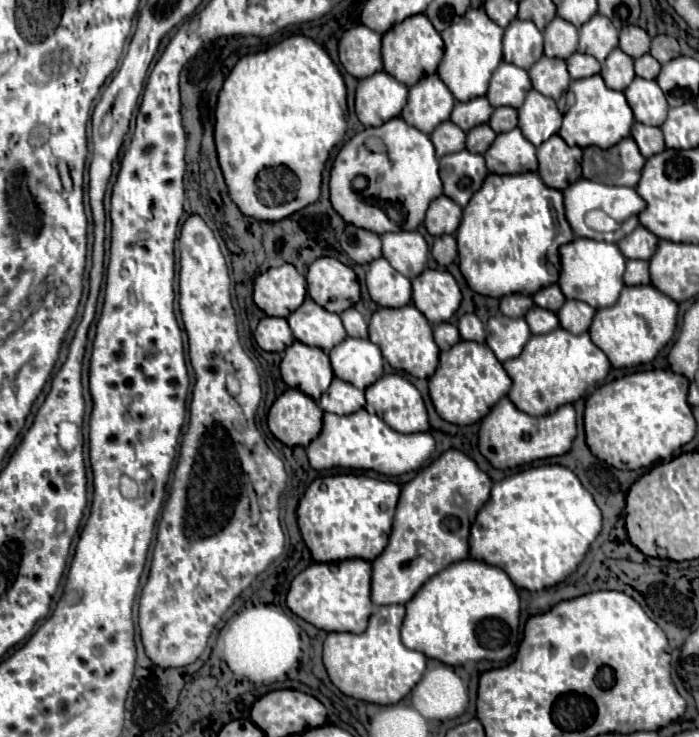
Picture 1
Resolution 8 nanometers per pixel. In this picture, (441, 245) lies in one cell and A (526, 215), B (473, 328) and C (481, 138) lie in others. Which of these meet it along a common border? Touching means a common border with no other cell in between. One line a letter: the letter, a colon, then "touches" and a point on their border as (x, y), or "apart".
A: touches (456, 247)
B: apart
C: apart

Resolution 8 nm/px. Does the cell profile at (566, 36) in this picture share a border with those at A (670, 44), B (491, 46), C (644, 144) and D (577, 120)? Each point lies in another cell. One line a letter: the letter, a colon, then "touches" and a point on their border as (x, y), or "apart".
A: apart
B: apart
C: apart
D: apart

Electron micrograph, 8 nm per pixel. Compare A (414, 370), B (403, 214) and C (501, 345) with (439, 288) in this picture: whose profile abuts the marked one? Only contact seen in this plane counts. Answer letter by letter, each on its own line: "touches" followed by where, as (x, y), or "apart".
A: touches (421, 313)
B: apart
C: apart

